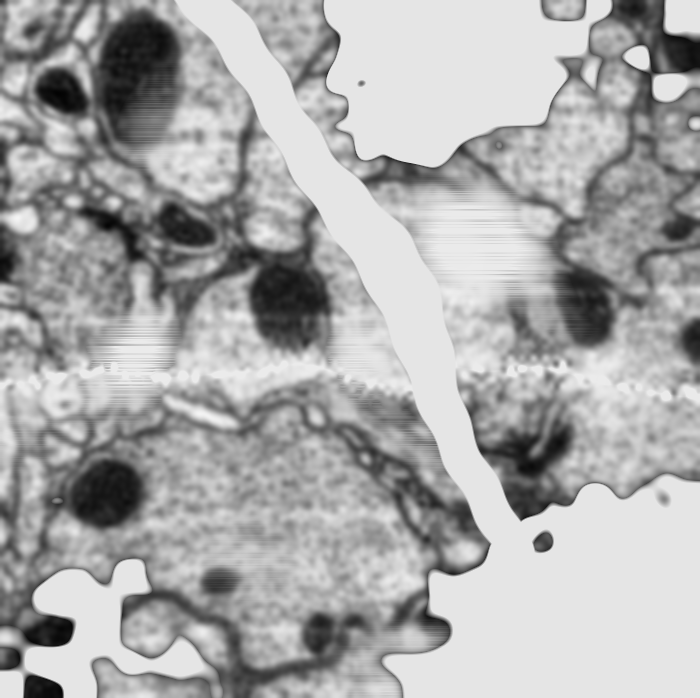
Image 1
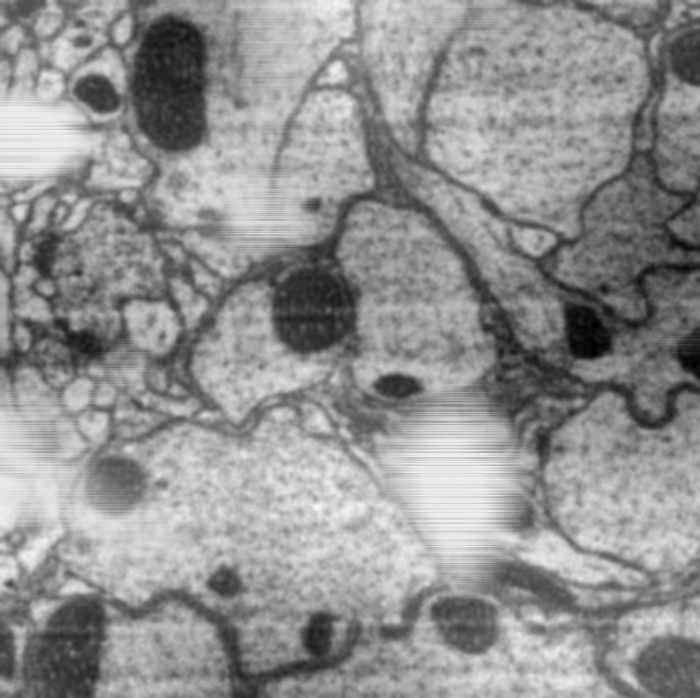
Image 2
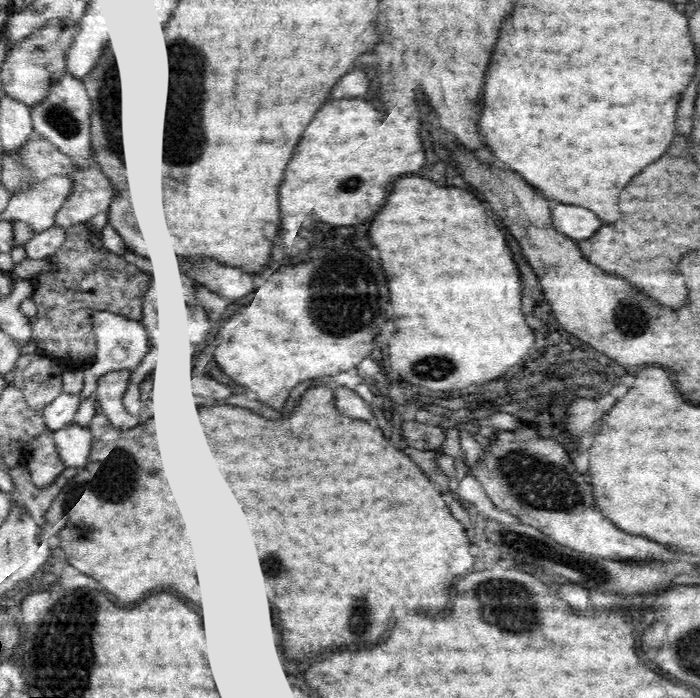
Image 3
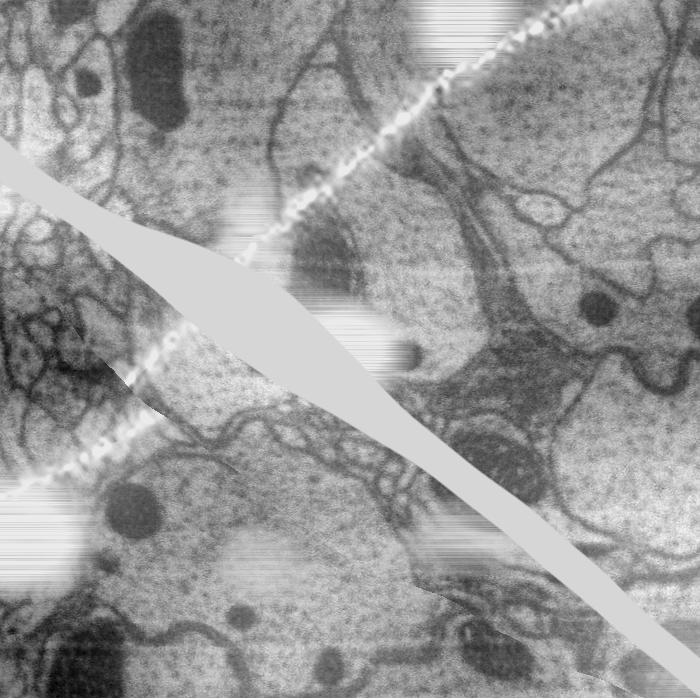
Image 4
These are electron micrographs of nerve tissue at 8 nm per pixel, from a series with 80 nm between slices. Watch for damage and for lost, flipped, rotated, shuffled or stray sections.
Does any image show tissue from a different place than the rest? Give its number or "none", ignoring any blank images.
none

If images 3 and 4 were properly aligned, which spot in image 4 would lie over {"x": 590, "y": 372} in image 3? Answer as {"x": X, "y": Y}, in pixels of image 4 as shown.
{"x": 553, "y": 358}

